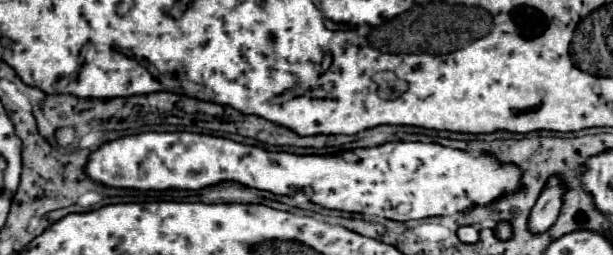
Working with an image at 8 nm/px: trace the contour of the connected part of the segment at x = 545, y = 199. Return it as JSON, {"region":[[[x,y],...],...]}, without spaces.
{"region":[[[550,176],[550,180],[546,182],[546,188],[542,190],[542,194],[536,200],[536,206],[532,208],[528,226],[532,232],[540,234],[546,232],[558,218],[558,212],[562,208],[562,192],[566,192],[566,184],[562,184],[562,180],[558,180],[558,176]]]}

